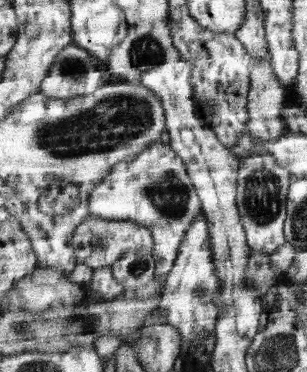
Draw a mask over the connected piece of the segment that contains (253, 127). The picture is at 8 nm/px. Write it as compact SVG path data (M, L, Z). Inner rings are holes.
M270 51L264 58L255 58L251 73L247 131L258 140L277 140L286 134L282 110L289 93L274 73L271 61Z

